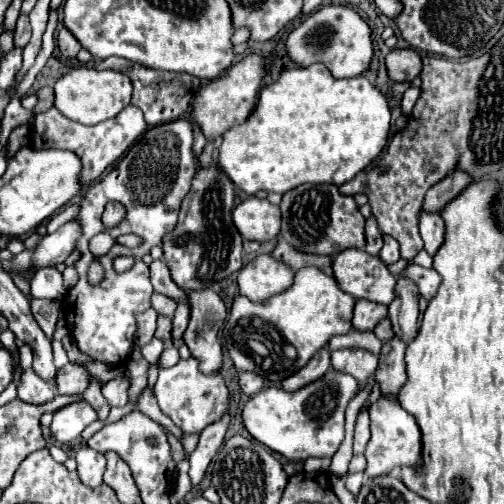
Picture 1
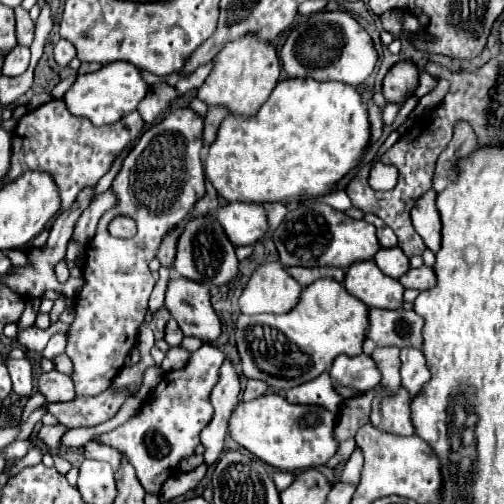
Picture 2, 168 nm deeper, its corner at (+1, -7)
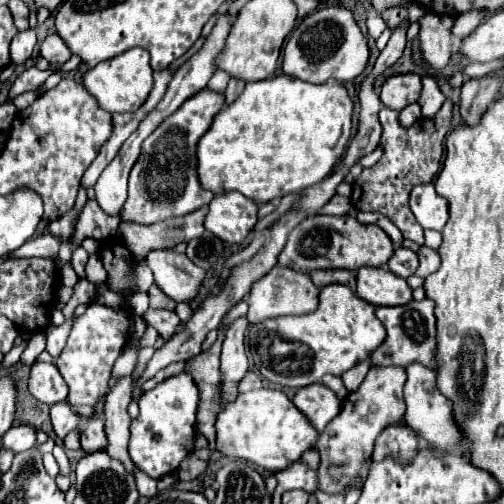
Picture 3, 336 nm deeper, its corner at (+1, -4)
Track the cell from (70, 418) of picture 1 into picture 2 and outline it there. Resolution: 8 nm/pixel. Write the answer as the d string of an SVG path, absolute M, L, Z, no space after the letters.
M43 425L43 427L37 431L35 439L41 441L43 445L47 445L49 449L53 449L53 447L59 445L59 441L61 441L61 437L63 437L65 431L67 431L67 427L63 427L63 425L55 425L55 427Z

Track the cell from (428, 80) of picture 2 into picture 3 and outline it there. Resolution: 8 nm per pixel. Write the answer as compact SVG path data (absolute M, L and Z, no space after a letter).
M425 76L423 78L423 90L419 96L419 106L421 106L421 114L425 118L435 118L435 114L441 110L445 102L445 96L439 90L439 84L433 76Z

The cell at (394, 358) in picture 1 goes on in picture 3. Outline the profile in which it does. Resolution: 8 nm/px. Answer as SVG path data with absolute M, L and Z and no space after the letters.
M401 420L401 424L391 424L389 428L385 428L379 434L379 438L375 440L373 458L381 460L383 456L393 454L401 462L409 462L423 444L425 442L419 438L419 434L411 432L411 428L407 426L407 422Z

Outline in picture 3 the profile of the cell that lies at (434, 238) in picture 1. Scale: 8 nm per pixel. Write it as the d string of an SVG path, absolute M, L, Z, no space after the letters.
M431 182L413 188L409 206L417 222L425 230L437 230L437 232L443 230L447 222L447 200L435 192L435 186Z

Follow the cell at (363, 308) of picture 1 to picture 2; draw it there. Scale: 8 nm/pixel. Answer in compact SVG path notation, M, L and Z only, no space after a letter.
M369 309L369 321L371 327L363 345L365 355L371 355L377 347L423 347L423 317L413 309Z

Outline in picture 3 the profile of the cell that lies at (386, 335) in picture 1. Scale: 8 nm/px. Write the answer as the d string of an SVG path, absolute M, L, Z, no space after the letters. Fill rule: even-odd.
M371 366L363 384L343 400L341 412L327 424L327 428L319 436L317 444L317 450L321 454L319 490L343 492L345 488L361 480L359 470L363 460L371 456L375 438L379 436L379 432L383 432L383 428L401 422L405 414L405 402L403 402L405 378L407 378L405 370L399 366ZM331 468L341 468L343 476L339 480L333 480L329 474Z

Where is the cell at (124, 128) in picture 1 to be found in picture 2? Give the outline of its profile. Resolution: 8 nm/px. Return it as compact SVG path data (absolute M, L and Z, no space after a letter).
M51 99L49 103L33 109L33 111L27 111L17 127L13 129L11 133L11 165L9 165L9 171L3 179L3 185L15 181L17 175L23 175L27 171L47 171L53 179L55 179L55 185L59 187L59 197L61 197L61 209L69 209L77 197L77 193L83 189L83 187L93 187L97 185L97 181L109 171L111 163L115 161L115 157L131 143L135 141L141 131L145 129L145 123L141 119L141 115L137 111L133 111L131 115L125 115L123 119L119 119L119 123L111 123L107 127L95 127L93 123L87 123L87 119L75 119L75 115L71 115L67 111L67 105L63 103L63 99Z

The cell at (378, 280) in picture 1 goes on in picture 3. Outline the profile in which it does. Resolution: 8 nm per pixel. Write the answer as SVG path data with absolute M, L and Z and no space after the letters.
M365 266L357 270L357 296L373 306L395 306L389 302L407 304L411 300L411 288L383 266Z

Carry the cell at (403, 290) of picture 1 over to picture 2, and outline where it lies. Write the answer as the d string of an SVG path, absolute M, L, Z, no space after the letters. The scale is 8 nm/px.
M401 349L401 379L409 397L415 399L425 383L431 379L431 371L425 365L425 357L419 349Z

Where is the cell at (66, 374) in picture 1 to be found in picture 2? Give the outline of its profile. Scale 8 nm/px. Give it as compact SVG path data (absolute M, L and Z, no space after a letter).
M59 371L41 373L37 379L37 389L43 393L45 401L49 401L49 403L75 399L75 387L73 387L69 375L63 375Z

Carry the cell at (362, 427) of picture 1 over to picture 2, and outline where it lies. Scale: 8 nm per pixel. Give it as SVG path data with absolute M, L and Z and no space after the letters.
M355 449L355 453L351 455L349 463L345 465L345 469L343 469L339 481L351 483L351 485L357 487L357 485L359 485L359 479L361 479L361 465L363 465L363 455L361 455L359 449Z

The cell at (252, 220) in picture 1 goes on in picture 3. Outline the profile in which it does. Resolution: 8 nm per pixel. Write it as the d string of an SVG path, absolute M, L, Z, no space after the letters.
M239 192L219 194L209 204L205 228L225 244L241 244L257 222L257 210L259 206Z

